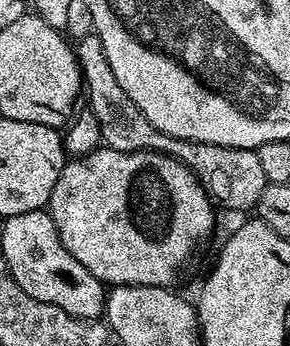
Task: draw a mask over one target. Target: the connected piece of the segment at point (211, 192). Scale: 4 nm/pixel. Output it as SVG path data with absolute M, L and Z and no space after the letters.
M87 31L79 41L76 41L78 66L82 69L85 100L90 100L89 112L93 113L96 123L100 127L101 144L116 151L152 151L175 157L182 165L187 165L196 175L196 179L206 189L210 200L215 206L235 209L238 213L246 213L255 208L264 195L264 187L268 184L264 175L264 167L260 164L257 152L253 149L225 149L219 145L196 143L176 139L172 135L164 135L128 99L124 87L116 79L112 66L108 63L108 55L104 55L104 43L100 43L97 33Z

